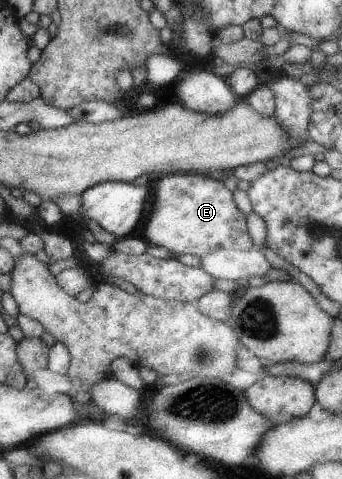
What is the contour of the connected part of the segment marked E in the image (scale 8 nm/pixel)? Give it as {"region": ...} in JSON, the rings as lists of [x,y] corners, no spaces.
{"region":[[[170,173],[156,179],[153,186],[154,202],[150,206],[142,232],[142,238],[149,245],[164,246],[170,256],[193,254],[198,257],[208,254],[218,247],[237,251],[249,251],[253,248],[250,236],[246,231],[245,214],[238,210],[232,201],[232,193],[226,189],[222,181],[200,173]]]}

